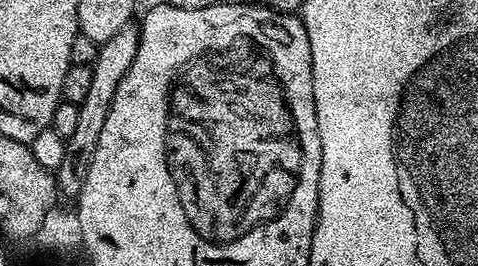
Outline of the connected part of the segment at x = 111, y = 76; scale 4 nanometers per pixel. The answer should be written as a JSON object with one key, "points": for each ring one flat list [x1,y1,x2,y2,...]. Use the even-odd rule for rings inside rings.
{"points":[[129,27,118,31,114,39,97,48,96,60,92,62,88,74,89,91,79,103,78,123,74,127,74,135,66,138,66,155,62,155,62,163,54,171,56,192,61,198,79,198,86,183,86,171,90,171,90,163,94,159,94,151,98,151,98,135,102,135,106,115,110,115,110,103,114,103,114,91,118,91,118,83,122,83,126,71,130,71,130,63,134,63,134,55,138,55,139,42,139,28]]}

